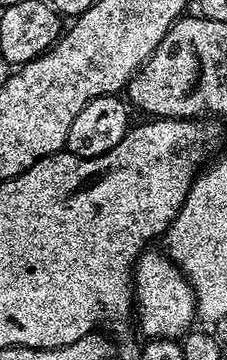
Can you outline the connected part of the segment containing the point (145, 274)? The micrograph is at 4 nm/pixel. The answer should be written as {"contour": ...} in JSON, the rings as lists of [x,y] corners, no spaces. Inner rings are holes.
{"contour":[[[145,249],[136,260],[132,275],[134,287],[134,318],[140,321],[140,330],[145,339],[174,338],[183,339],[197,321],[196,297],[192,285],[179,266],[172,263],[163,249]]]}

